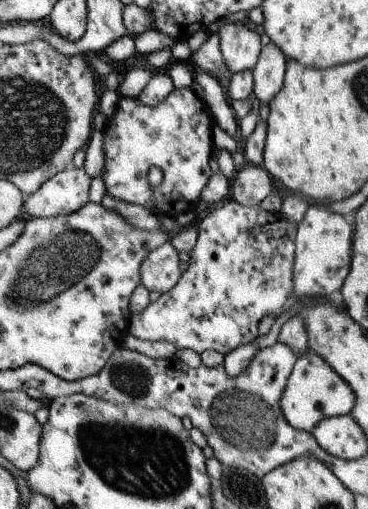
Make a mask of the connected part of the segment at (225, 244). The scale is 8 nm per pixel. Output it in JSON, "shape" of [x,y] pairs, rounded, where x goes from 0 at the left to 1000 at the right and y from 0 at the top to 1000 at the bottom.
{"shape":[[[630,387],[609,395],[603,407],[587,407],[557,422],[554,428],[535,438],[535,468],[527,485],[514,493],[508,511],[511,525],[489,538],[484,552],[454,574],[438,576],[424,591],[405,595],[380,617],[361,617],[356,633],[348,640],[348,650],[356,660],[383,668],[402,670],[459,670],[481,682],[481,686],[511,684],[530,690],[535,695],[549,694],[554,688],[582,688],[611,699],[647,680],[690,672],[696,662],[696,644],[701,633],[717,619],[745,619],[747,625],[766,615],[777,615],[783,607],[793,607],[818,587],[796,574],[793,538],[796,538],[796,509],[799,509],[799,468],[807,452],[807,438],[791,436],[761,415],[717,413],[707,403],[660,405],[641,399]]]}

